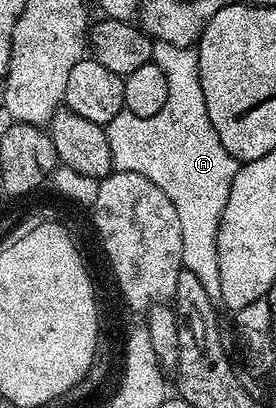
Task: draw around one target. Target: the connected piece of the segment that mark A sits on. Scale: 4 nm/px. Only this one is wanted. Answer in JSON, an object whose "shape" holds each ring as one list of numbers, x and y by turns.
{"shape":[[153,42,152,62,166,73,166,105,154,117,134,117,134,113,120,111,107,124,112,128,112,141,116,143,116,158,112,166,118,171,142,173,174,205,178,211,178,225,182,225,182,257,183,270,194,273,198,282,206,289,206,297,219,301,222,297,222,277,218,277,218,225,222,217,222,209,226,209,226,197,230,197,230,185,238,170,238,161,218,141,218,133,214,133,214,125,210,125,210,117,206,113,206,99,202,97,202,81,198,77,198,57,196,47,183,47,169,43]]}

